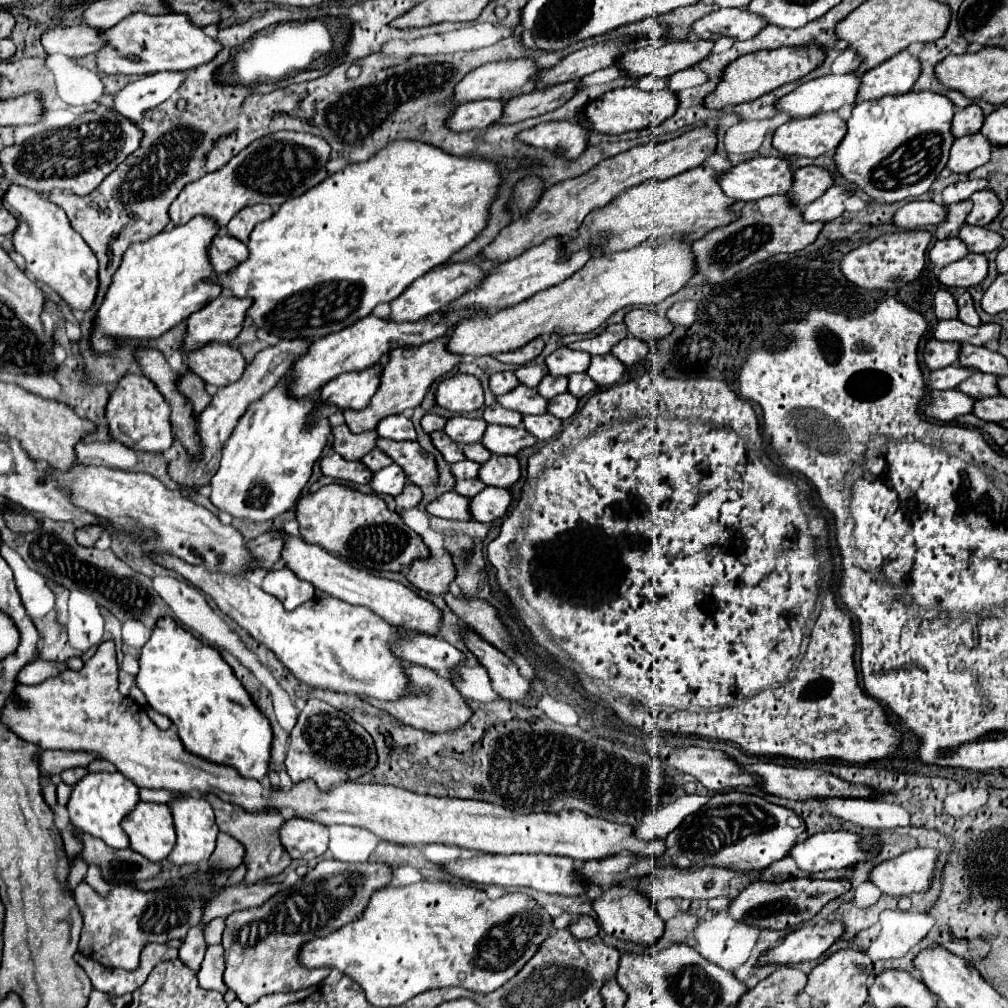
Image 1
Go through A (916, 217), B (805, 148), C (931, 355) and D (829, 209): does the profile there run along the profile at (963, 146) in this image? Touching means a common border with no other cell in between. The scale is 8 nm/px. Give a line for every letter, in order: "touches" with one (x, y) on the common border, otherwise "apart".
A: apart
B: apart
C: apart
D: apart

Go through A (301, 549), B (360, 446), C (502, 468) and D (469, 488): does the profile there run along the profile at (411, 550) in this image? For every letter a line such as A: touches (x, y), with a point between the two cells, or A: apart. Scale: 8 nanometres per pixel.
A: touches (337, 555)
B: apart
C: apart
D: apart

